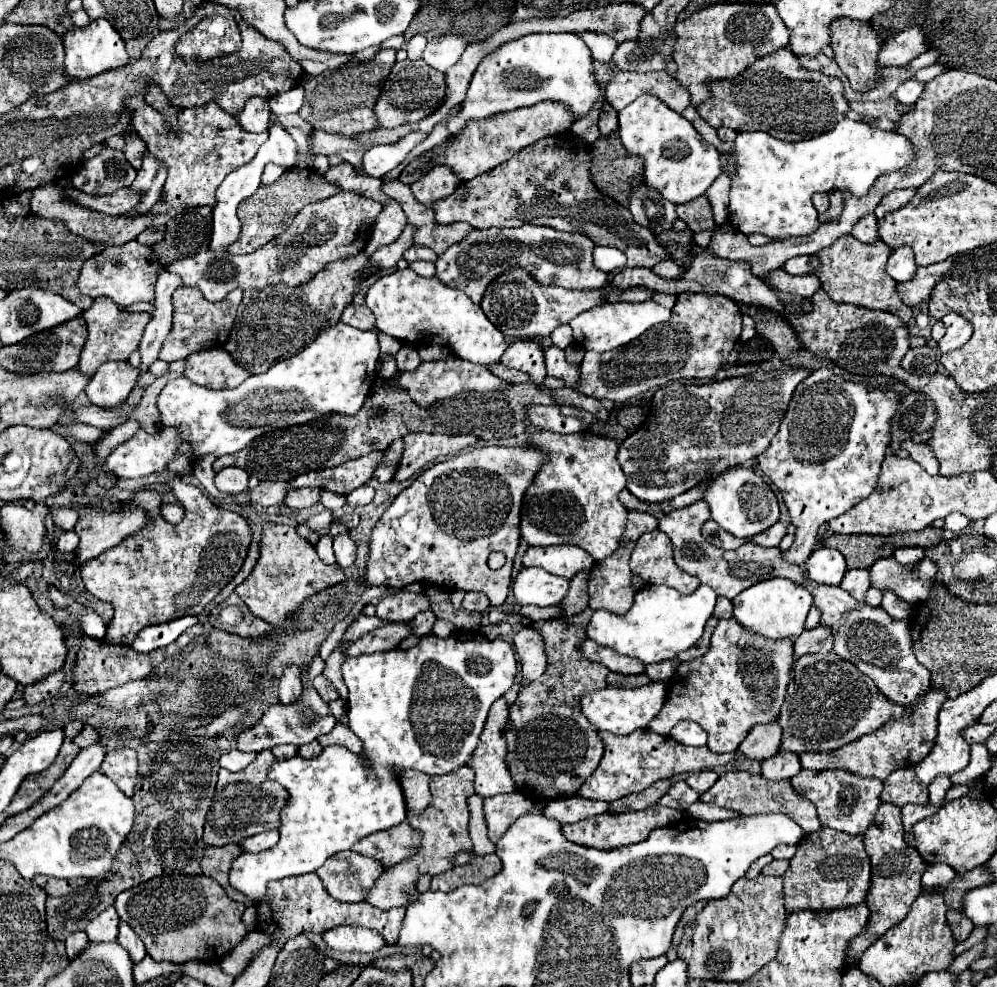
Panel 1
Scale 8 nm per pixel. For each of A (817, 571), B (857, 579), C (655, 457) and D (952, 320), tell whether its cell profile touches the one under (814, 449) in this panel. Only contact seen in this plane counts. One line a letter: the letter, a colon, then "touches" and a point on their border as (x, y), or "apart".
A: touches (811, 553)
B: apart
C: touches (782, 416)
D: apart

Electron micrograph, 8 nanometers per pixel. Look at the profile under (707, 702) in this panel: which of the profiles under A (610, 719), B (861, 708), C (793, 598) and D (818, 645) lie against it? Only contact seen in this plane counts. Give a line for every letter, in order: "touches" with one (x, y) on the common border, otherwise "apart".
A: touches (661, 707)
B: touches (785, 696)
C: touches (757, 635)
D: touches (792, 651)

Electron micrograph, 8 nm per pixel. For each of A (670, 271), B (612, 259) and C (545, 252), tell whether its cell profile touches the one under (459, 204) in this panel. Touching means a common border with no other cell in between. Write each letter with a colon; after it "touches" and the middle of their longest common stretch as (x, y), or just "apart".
A: touches (661, 261)
B: touches (615, 248)
C: touches (540, 225)

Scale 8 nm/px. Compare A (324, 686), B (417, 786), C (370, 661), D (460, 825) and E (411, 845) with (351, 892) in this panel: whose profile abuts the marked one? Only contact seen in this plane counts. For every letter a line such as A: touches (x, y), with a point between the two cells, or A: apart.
A: apart
B: apart
C: touches (329, 857)
D: touches (374, 883)
E: touches (368, 856)

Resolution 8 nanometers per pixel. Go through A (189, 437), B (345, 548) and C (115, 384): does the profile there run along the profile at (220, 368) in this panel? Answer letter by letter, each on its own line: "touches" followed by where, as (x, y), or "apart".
A: touches (212, 388)
B: apart
C: apart

